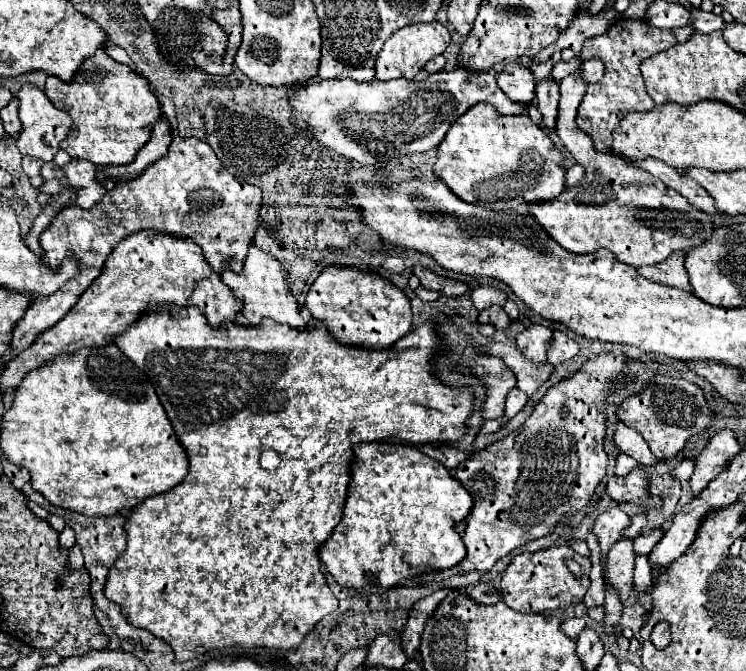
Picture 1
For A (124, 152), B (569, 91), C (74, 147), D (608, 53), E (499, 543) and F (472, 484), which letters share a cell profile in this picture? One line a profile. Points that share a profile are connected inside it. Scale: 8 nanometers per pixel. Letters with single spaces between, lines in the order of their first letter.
A C
B
D
E F

